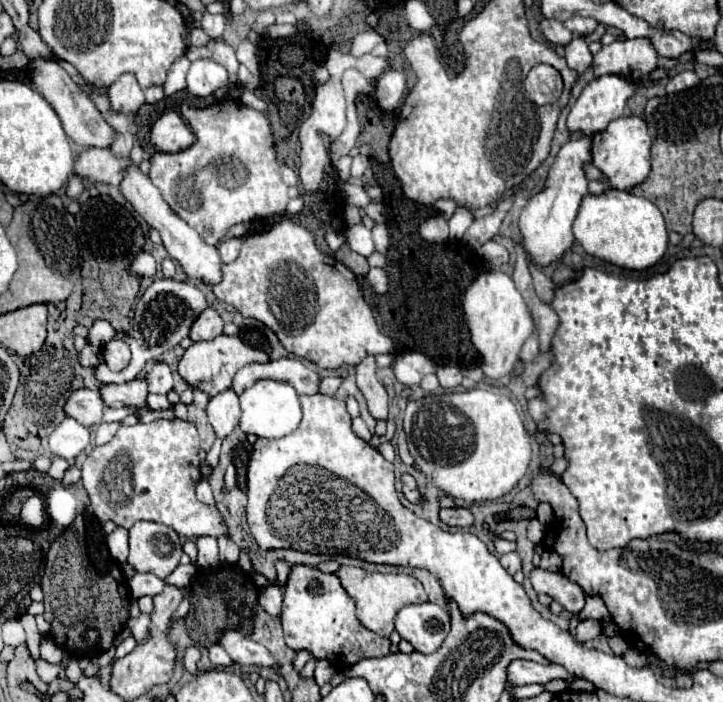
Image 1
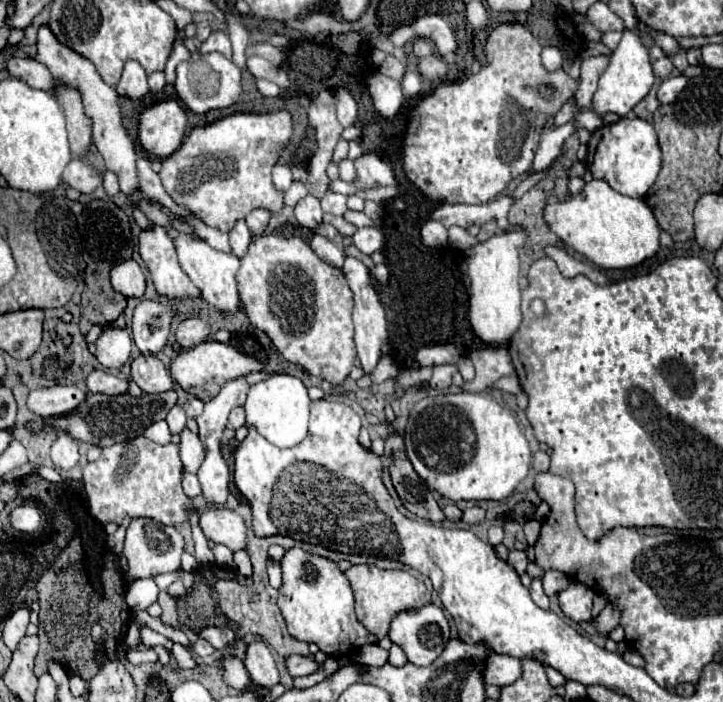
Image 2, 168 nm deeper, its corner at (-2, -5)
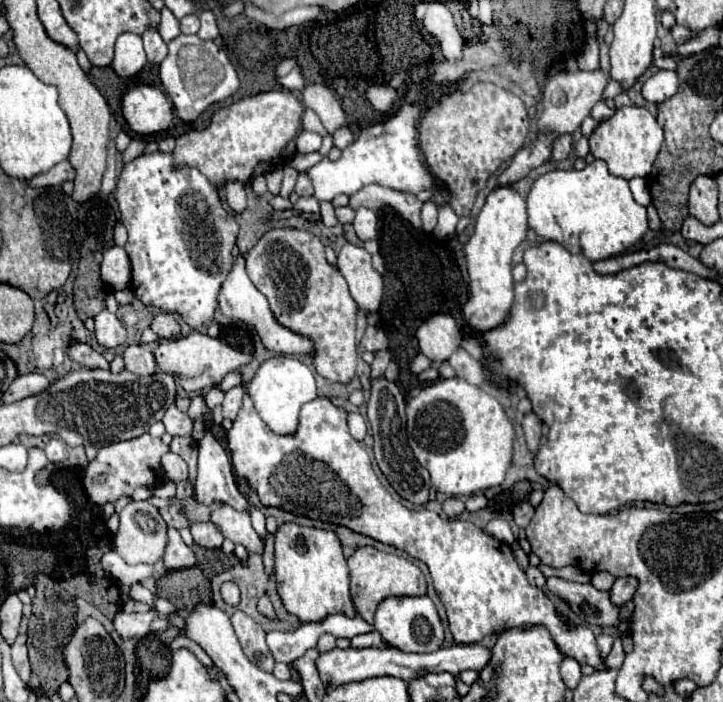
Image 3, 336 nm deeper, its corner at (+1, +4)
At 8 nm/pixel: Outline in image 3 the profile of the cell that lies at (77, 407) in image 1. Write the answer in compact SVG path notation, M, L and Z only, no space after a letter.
M40 373L20 375L12 381L8 391L4 393L4 403L14 403L14 401L20 401L24 397L32 397L36 393L42 393L44 389L48 389L48 385L52 385L52 379L48 379Z

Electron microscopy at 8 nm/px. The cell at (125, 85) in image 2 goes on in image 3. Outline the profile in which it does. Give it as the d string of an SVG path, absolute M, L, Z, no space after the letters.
M122 33L116 41L116 53L112 69L120 77L134 77L146 65L146 55L142 47L142 37L134 33Z

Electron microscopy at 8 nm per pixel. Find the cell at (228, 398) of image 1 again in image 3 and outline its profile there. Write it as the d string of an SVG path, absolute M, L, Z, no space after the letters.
M234 387L226 393L224 403L222 403L222 413L226 419L236 419L240 407L242 407L242 397L244 397L244 387Z

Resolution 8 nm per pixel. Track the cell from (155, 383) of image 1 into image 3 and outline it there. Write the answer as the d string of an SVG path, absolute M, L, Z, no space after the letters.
M128 345L122 357L124 357L126 369L134 375L152 375L160 371L156 365L154 353L146 345Z

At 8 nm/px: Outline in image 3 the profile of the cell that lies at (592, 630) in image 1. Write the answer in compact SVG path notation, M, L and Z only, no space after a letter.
M620 577L620 579L616 579L616 583L610 589L612 603L614 605L624 605L626 601L632 599L636 587L638 587L638 581L634 577Z

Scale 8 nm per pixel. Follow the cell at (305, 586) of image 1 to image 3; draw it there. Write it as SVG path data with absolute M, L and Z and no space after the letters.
M286 523L278 527L274 539L276 539L274 573L278 583L278 595L288 613L296 615L302 623L324 621L324 617L332 613L356 617L356 609L352 605L348 591L350 585L348 565L342 555L342 545L336 533Z

